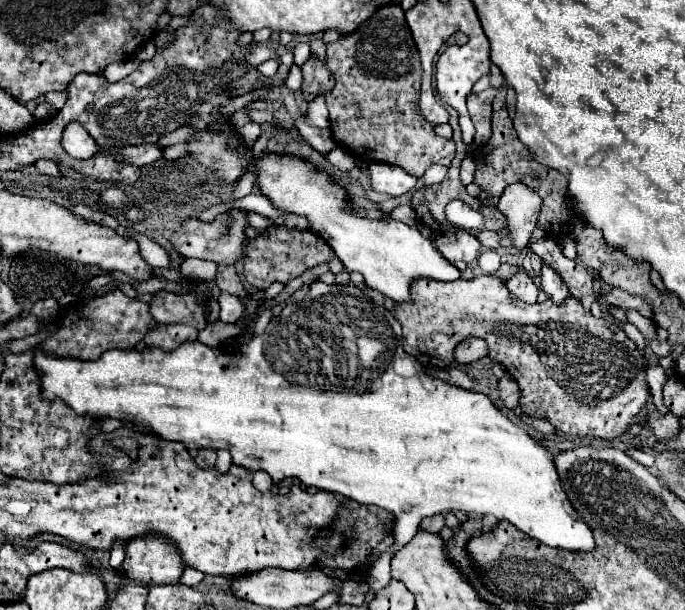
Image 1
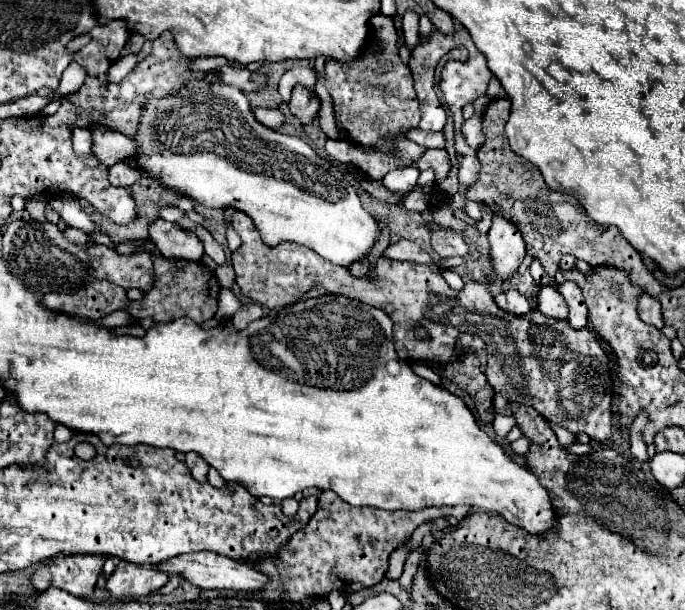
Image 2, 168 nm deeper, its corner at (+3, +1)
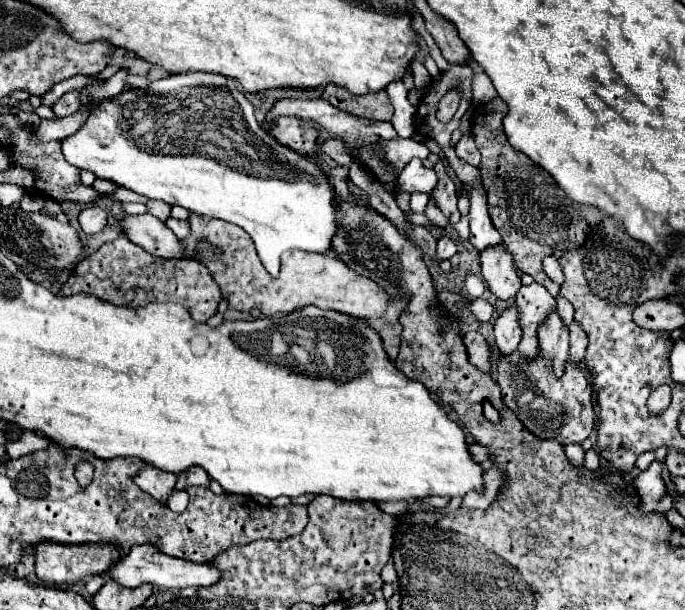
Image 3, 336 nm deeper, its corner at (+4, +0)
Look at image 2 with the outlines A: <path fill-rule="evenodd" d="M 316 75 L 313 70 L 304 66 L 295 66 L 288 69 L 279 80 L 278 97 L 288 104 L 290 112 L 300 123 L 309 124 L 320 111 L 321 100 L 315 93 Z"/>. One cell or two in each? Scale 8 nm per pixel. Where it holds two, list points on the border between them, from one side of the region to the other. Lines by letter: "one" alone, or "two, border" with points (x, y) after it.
A: two, border (314, 91), (298, 83), (291, 90), (288, 103)

